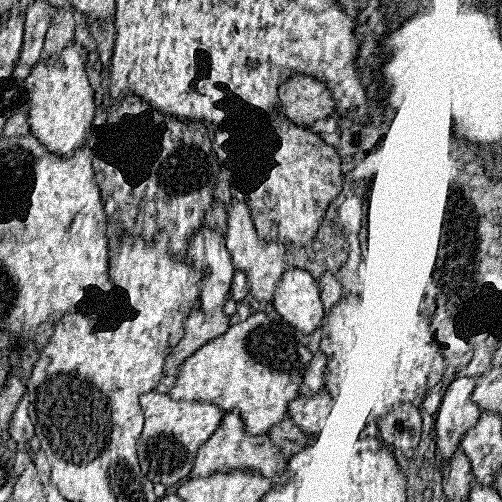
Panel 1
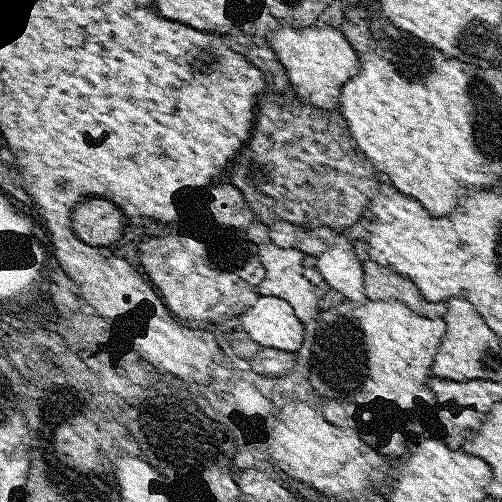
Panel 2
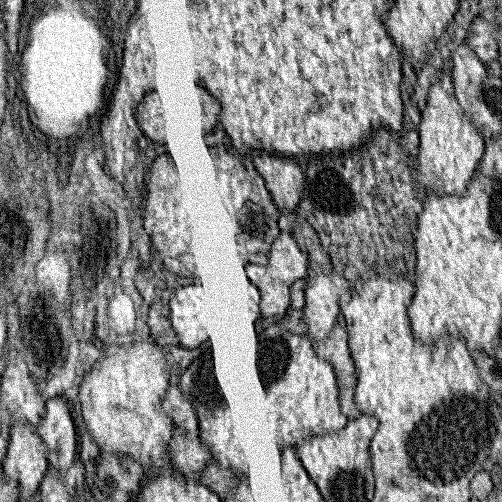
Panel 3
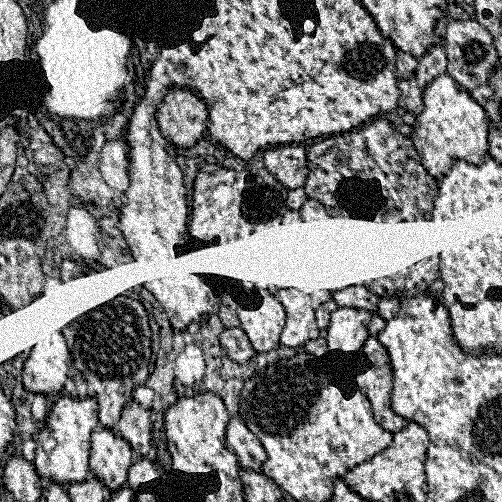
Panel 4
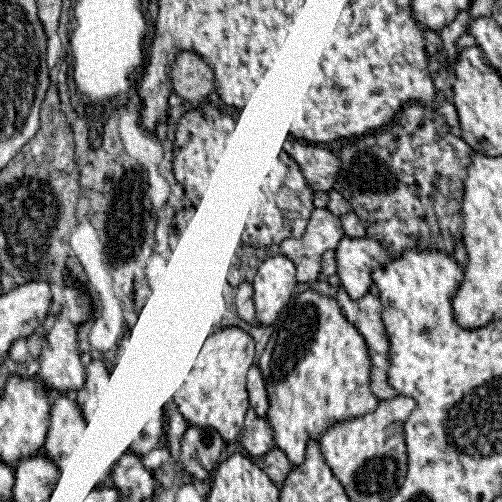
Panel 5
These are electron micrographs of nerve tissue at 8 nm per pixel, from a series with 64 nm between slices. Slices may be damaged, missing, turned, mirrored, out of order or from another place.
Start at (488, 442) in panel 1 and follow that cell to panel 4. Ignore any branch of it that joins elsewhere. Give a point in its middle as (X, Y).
(109, 458)

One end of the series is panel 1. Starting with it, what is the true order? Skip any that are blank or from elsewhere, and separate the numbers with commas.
1, 5, 3, 2, 4

